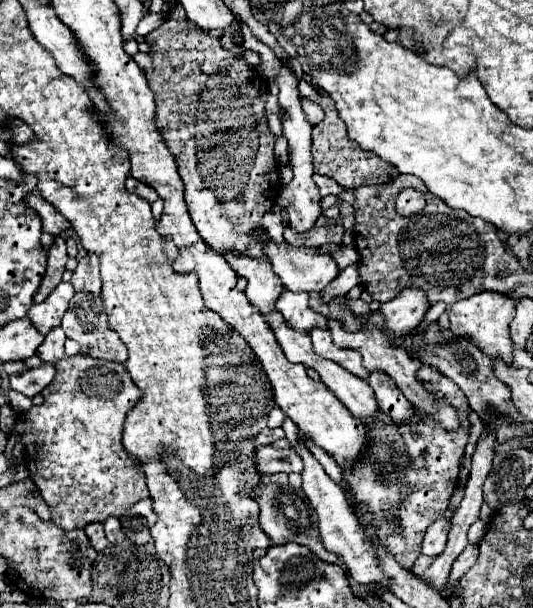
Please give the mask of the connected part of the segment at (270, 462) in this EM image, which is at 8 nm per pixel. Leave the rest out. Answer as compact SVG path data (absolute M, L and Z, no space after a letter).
M271 444L259 446L255 450L253 462L255 462L255 468L261 476L271 476L277 472L289 474L289 472L301 472L303 470L303 462L293 448L275 450Z

